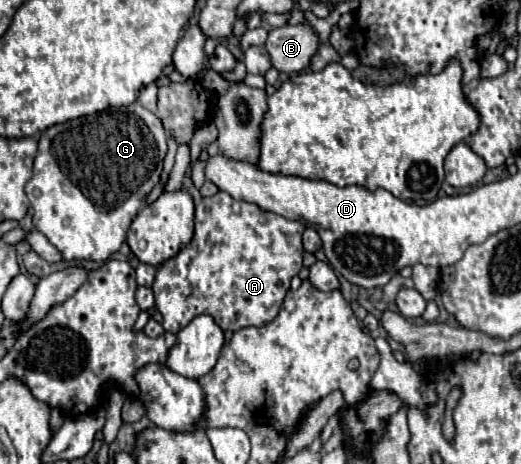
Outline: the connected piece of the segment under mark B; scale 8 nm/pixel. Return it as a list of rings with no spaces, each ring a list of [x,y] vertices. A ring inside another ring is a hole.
[[[285,25],[271,29],[267,37],[267,51],[271,63],[277,71],[283,73],[301,73],[309,67],[313,55],[317,53],[321,39],[311,25]]]

